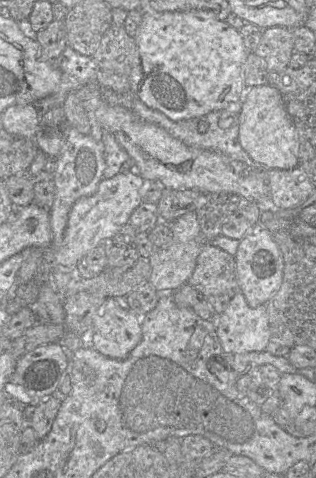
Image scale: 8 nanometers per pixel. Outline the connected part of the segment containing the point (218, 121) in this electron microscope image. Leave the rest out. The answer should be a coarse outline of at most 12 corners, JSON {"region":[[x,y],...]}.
{"region":[[245,95],[224,109],[176,125],[163,113],[134,99],[131,111],[188,146],[220,152],[256,173],[254,162],[239,143]]}

